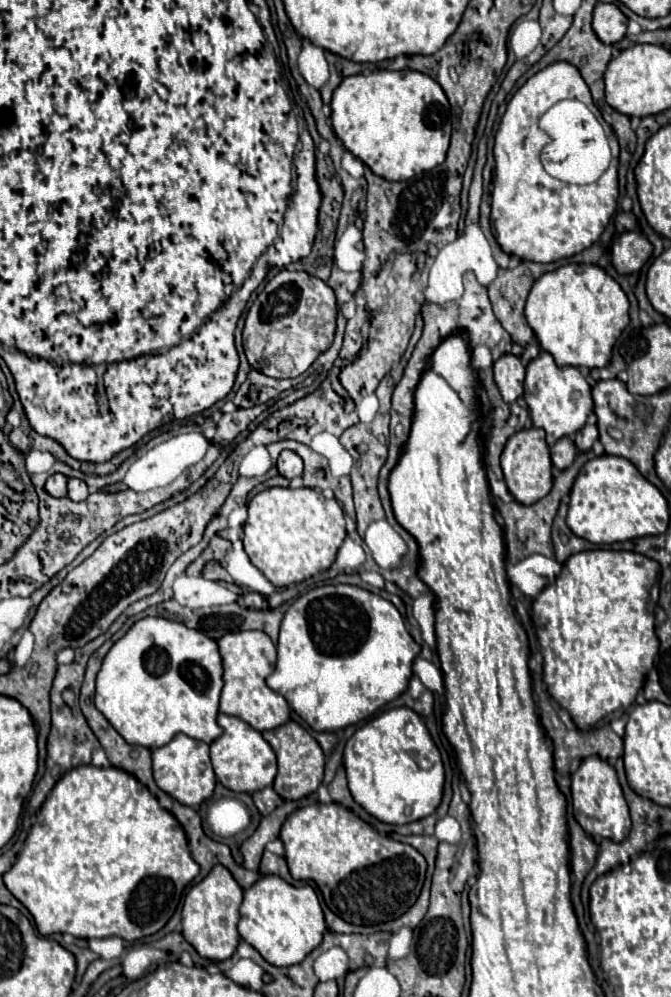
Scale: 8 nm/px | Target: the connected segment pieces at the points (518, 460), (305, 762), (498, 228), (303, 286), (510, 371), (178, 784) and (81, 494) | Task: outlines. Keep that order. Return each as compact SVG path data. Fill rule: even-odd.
M523 429L509 437L505 443L505 449L501 453L501 469L505 475L505 483L509 493L515 497L515 501L523 505L531 505L545 497L551 489L553 475L551 475L551 457L549 457L549 447L545 441L545 431L543 429Z
M287 721L277 729L263 731L261 735L277 755L277 777L273 781L273 789L277 791L277 795L281 795L287 801L299 801L301 797L317 791L317 787L323 781L323 767L325 767L325 757L319 743L295 721Z
M553 63L535 73L527 83L511 97L505 115L501 117L495 133L495 177L491 193L491 223L495 227L495 239L507 255L517 255L525 261L553 263L565 257L573 257L591 247L607 227L611 215L617 209L619 183L617 183L617 157L619 145L613 129L603 121L595 107L589 87L581 73L565 63ZM577 99L585 103L603 125L613 159L609 169L589 185L569 185L551 177L541 165L541 149L547 143L545 133L539 129L539 117L557 101Z
M281 269L253 301L243 329L243 349L249 365L269 377L289 379L311 367L331 347L337 319L335 291L305 271Z
M511 353L501 355L493 365L493 373L495 373L495 383L501 391L503 401L513 403L523 395L525 367L519 357L515 357Z
M183 733L175 735L167 745L153 749L153 777L159 789L173 795L179 803L187 807L199 807L213 795L215 789L215 773L209 759L209 745L197 739L191 739Z
M69 479L69 493L67 493L67 497L71 501L85 501L87 495L89 495L89 491L87 491L85 481L81 481L81 479Z

